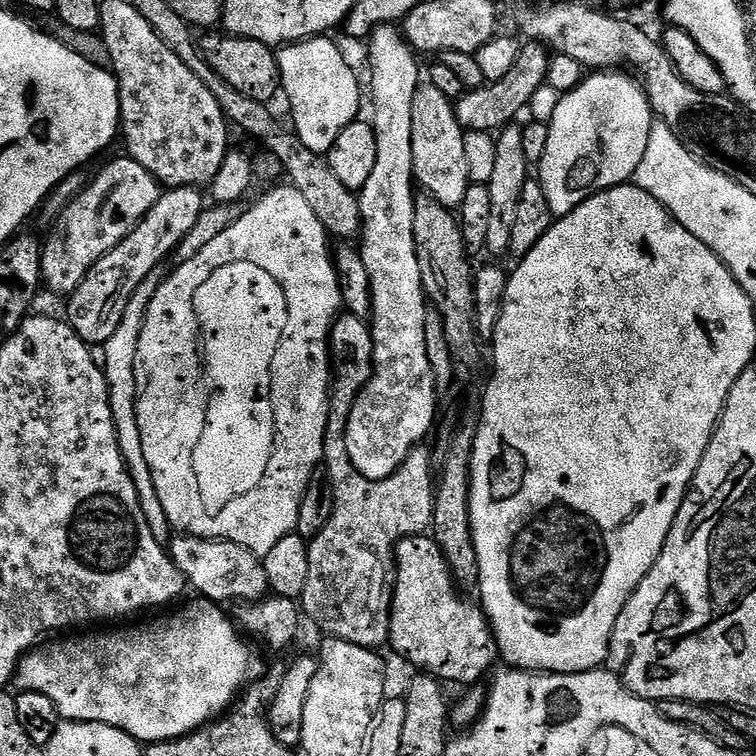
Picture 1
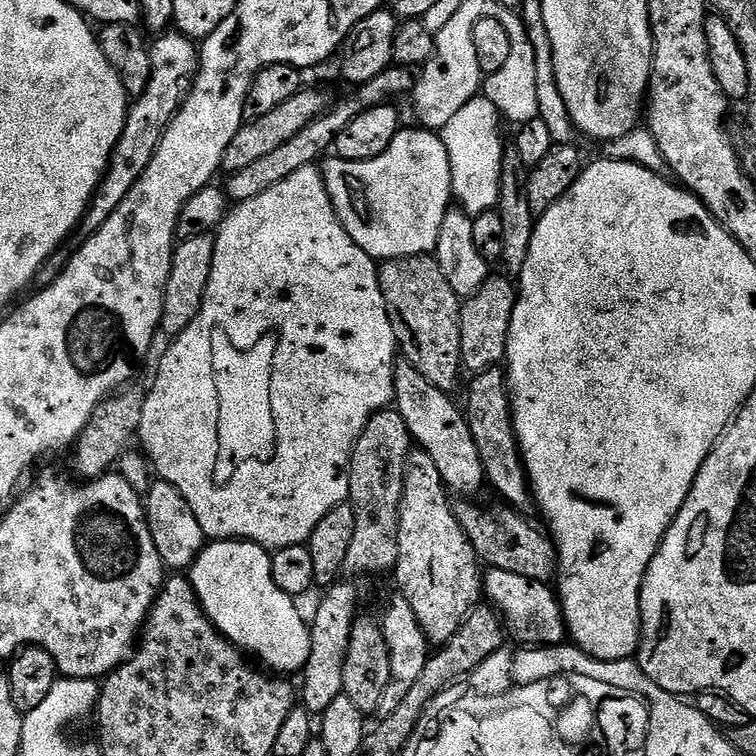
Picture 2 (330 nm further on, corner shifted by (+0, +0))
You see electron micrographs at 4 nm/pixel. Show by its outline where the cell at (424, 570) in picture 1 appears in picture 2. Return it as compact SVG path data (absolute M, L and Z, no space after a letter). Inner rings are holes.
M488 568L482 576L482 592L487 603L500 614L509 637L520 646L547 646L562 644L566 640L564 612L560 608L559 595L549 585L534 582L534 578L522 578L522 574L510 574L510 570Z

